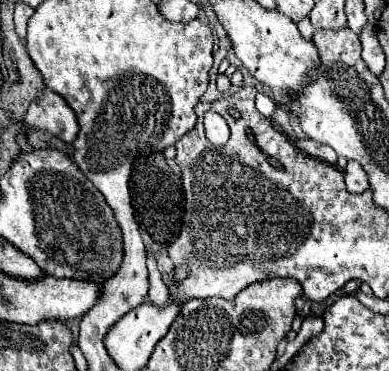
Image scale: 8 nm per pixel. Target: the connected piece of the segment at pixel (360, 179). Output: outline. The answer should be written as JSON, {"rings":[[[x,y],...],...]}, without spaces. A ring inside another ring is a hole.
{"rings":[[[349,160],[345,166],[345,186],[351,194],[359,194],[363,190],[369,188],[369,178],[365,174],[365,170],[359,166],[359,162]]]}

